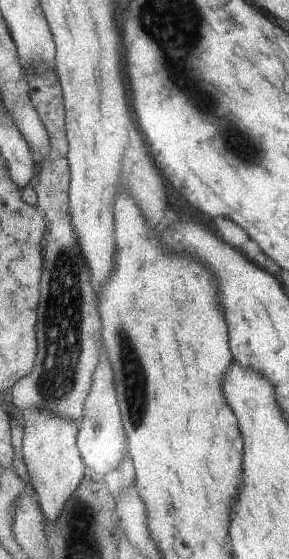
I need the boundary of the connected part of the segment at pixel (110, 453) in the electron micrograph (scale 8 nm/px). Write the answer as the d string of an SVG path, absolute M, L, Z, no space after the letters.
M106 348L101 349L99 364L93 375L92 387L85 403L85 414L82 418L82 427L79 429L77 445L81 456L88 468L106 477L110 471L118 469L128 453L128 437L122 425L122 415L116 397L116 381L114 369Z

